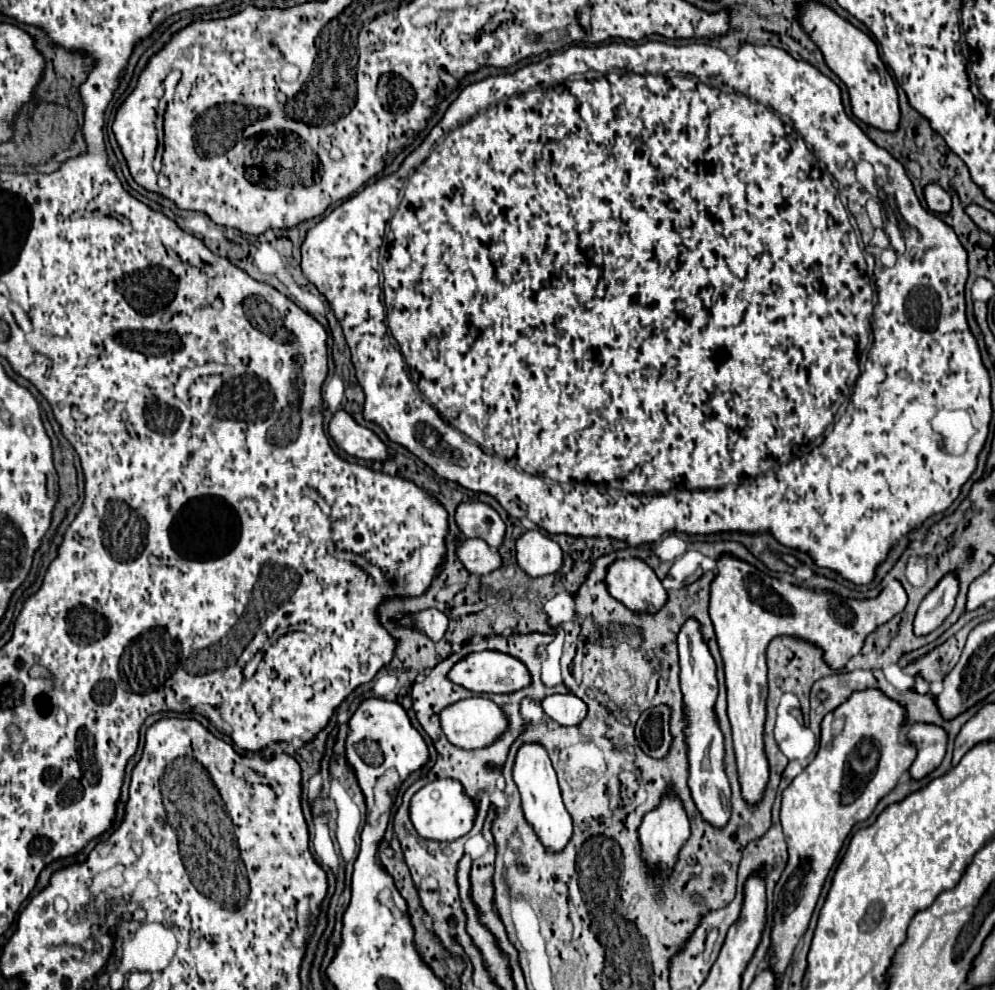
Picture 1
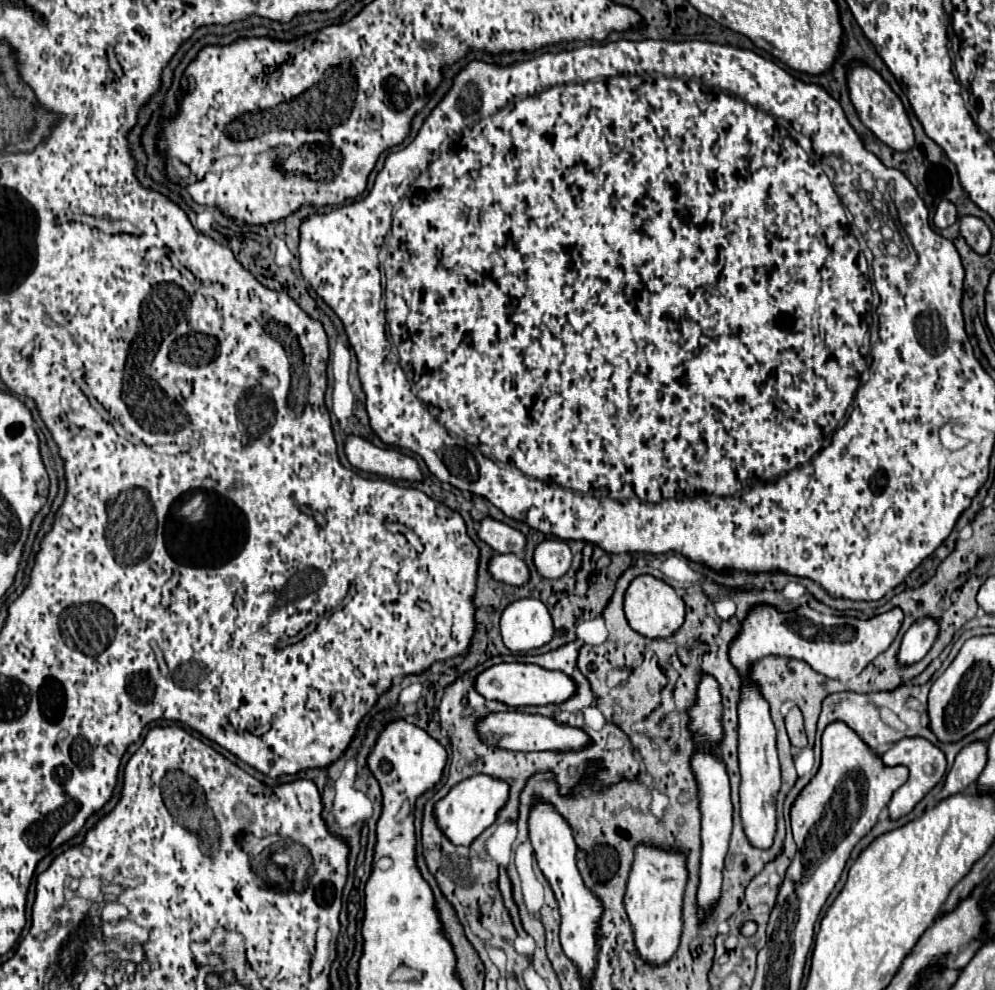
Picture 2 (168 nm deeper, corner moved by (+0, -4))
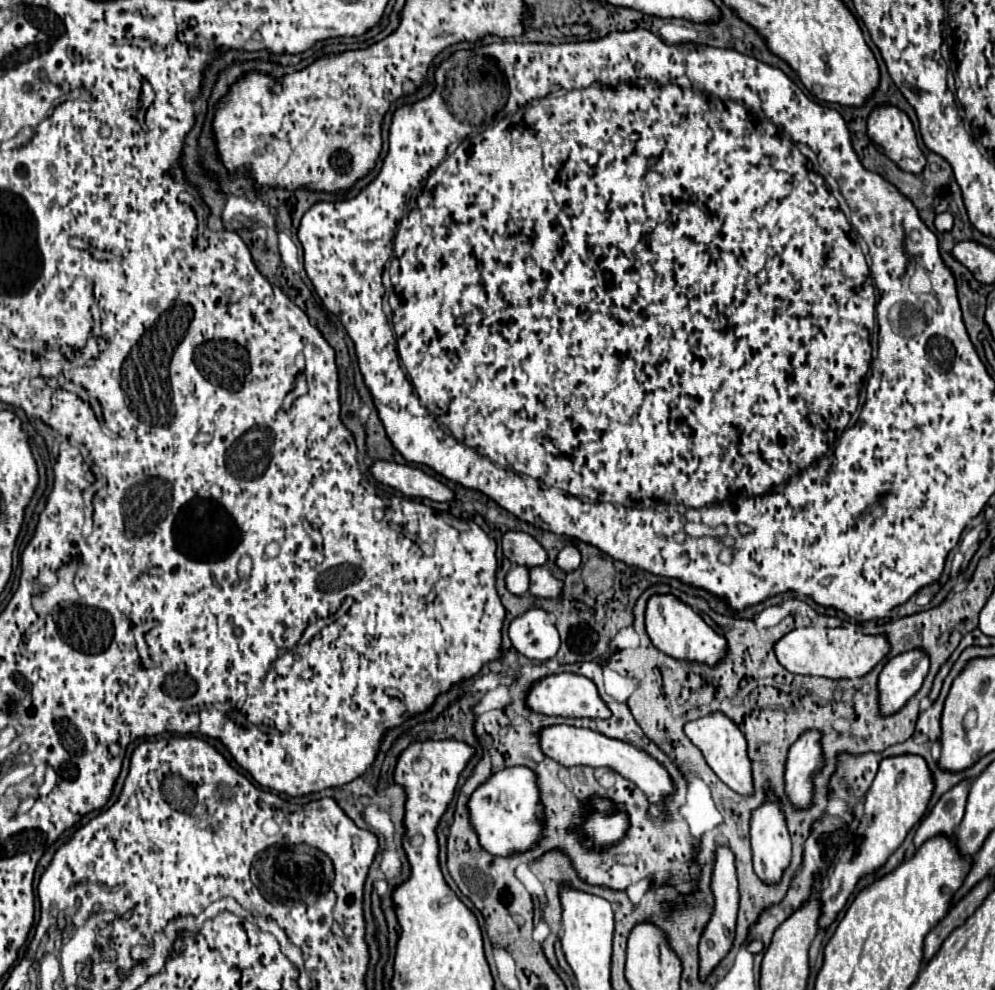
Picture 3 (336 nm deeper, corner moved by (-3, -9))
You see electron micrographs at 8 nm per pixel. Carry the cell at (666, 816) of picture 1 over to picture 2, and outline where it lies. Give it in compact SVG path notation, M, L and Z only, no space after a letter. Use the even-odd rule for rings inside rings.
M637 845L635 861L627 881L625 911L633 927L635 951L647 965L665 965L679 949L681 937L681 903L687 883L685 855L669 853L649 845Z

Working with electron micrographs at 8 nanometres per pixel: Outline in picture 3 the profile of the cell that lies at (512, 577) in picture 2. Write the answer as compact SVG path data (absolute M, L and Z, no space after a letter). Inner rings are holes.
M542 566L530 568L528 592L538 598L556 598L562 592L562 584Z

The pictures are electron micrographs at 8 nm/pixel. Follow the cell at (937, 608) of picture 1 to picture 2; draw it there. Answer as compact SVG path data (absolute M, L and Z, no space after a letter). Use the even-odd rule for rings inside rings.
M923 619L921 623L911 625L911 629L905 633L905 637L901 641L901 647L897 653L897 663L901 667L919 663L931 649L931 645L937 637L937 631L939 631L939 627L931 619Z

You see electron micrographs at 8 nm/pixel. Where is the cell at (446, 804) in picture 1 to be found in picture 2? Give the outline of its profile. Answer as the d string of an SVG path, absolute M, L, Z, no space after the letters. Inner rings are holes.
M477 773L459 785L455 785L445 799L435 805L435 817L443 833L455 845L471 845L487 827L491 827L497 819L499 809L503 809L509 801L509 783L491 775Z

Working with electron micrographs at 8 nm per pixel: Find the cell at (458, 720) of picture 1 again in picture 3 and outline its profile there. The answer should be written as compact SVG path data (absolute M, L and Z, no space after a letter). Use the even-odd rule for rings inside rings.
M556 724L556 726L546 726L546 730L538 734L538 742L542 746L542 752L562 766L608 766L616 770L624 778L632 780L648 796L652 804L652 812L656 812L656 808L662 808L666 794L672 792L672 782L670 782L668 772L656 760L652 760L646 752L622 740L614 740L594 730L586 730L586 728Z

